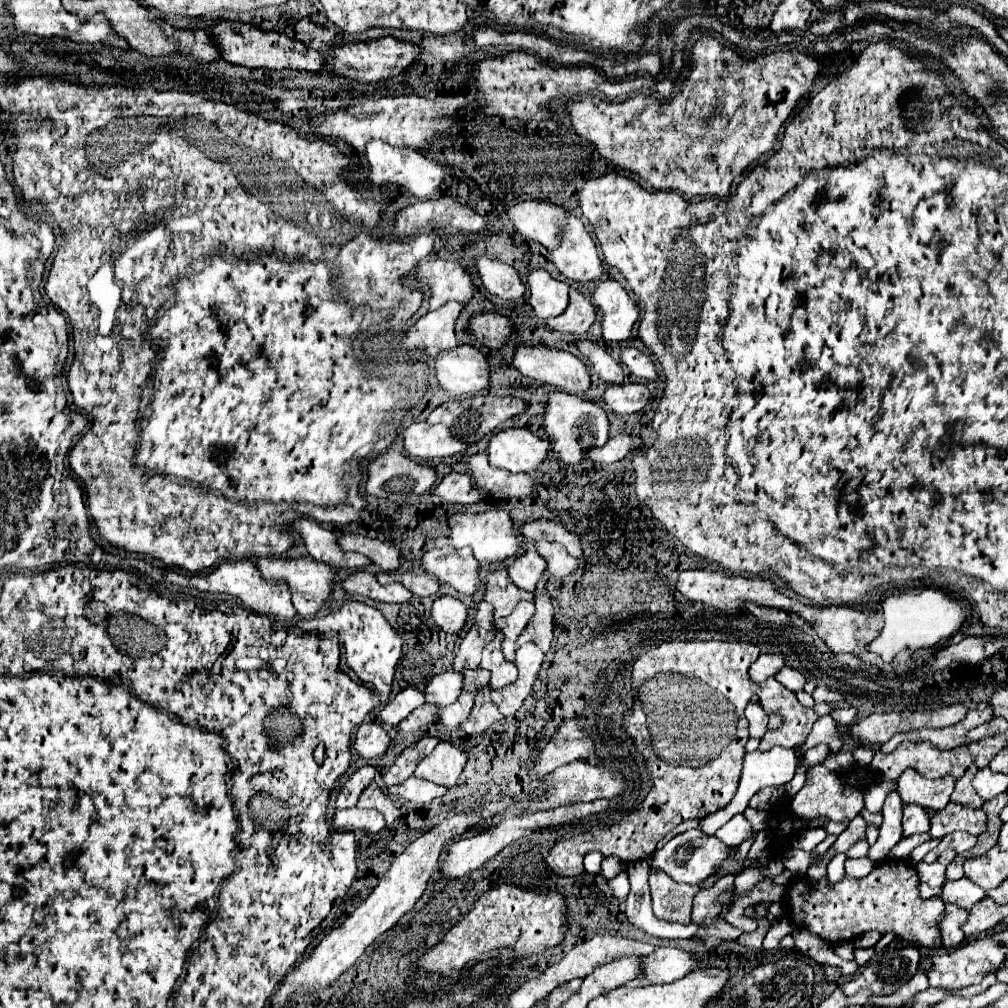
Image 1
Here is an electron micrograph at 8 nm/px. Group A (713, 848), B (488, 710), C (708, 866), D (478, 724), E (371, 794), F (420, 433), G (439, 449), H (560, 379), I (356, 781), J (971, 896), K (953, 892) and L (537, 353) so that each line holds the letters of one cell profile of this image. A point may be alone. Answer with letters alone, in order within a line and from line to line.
A C
B D
E
F G
H L
I
J K

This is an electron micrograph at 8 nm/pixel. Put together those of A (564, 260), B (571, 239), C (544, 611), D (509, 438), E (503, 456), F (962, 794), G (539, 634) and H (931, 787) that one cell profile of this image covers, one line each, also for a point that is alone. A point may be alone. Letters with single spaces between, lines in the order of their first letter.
A B
C G
D E
F
H

